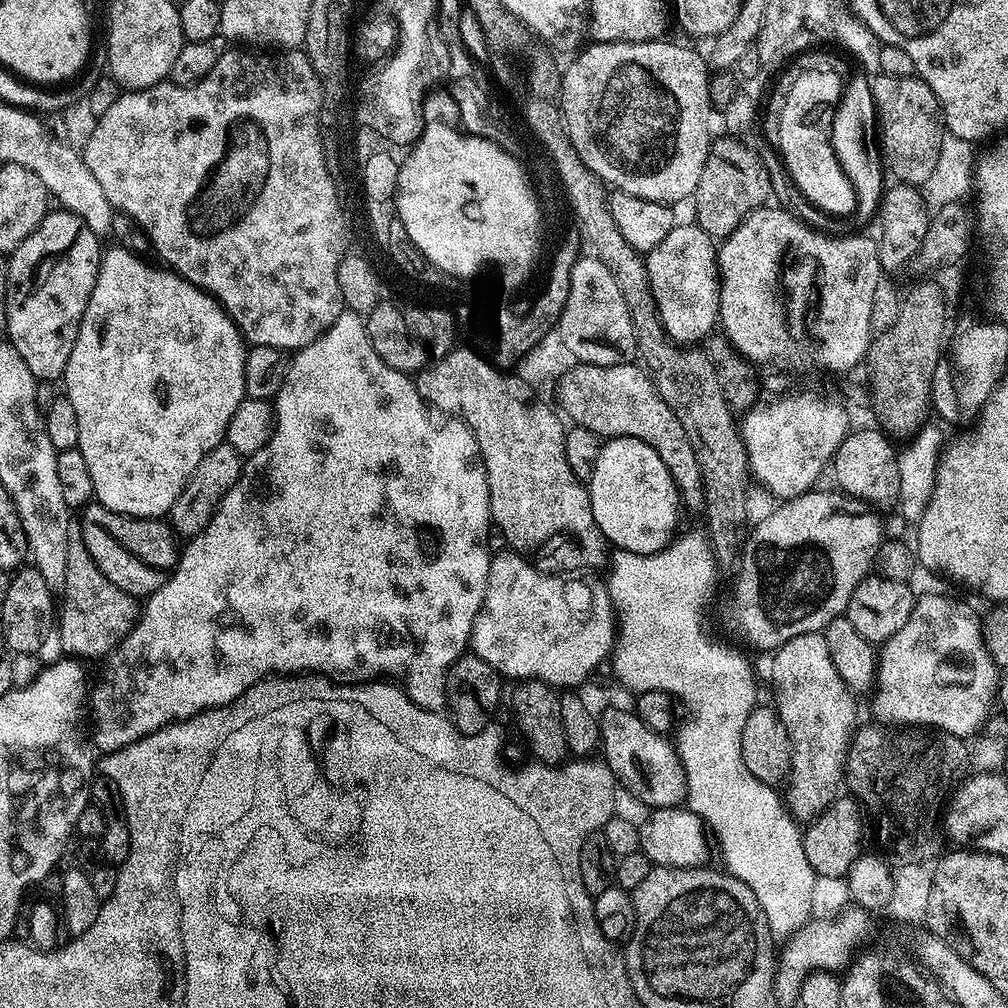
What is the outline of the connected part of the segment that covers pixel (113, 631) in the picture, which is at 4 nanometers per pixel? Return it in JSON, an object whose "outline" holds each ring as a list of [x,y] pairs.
{"outline":[[[76,522],[68,525],[68,545],[66,546],[66,586],[62,603],[58,608],[58,632],[60,644],[65,653],[76,658],[84,656],[107,657],[115,653],[120,643],[128,637],[128,632],[138,619],[138,600],[127,587],[118,585],[104,573],[90,558],[90,550],[84,545],[81,525]]]}

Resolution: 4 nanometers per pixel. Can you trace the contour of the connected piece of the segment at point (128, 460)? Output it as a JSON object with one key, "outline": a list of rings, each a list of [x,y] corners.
{"outline":[[[119,246],[103,249],[98,278],[94,282],[90,302],[82,314],[74,350],[70,350],[70,358],[66,362],[66,370],[62,377],[62,385],[64,384],[62,392],[68,397],[70,406],[74,406],[74,415],[78,418],[76,447],[80,449],[82,458],[86,458],[86,467],[90,469],[90,482],[94,482],[92,495],[95,503],[123,516],[164,518],[171,513],[178,494],[182,494],[198,462],[202,462],[202,458],[210,449],[225,443],[230,418],[234,418],[234,410],[238,410],[238,406],[246,398],[244,395],[246,341],[236,329],[236,323],[229,318],[224,307],[210,293],[194,286],[189,280],[167,267],[155,268],[154,265],[147,264],[144,259],[143,255]]]}

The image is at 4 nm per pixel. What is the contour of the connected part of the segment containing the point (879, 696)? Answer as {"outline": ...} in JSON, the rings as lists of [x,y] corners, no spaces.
{"outline":[[[936,592],[929,596],[917,595],[910,618],[906,618],[906,626],[885,640],[879,649],[874,691],[871,693],[872,712],[884,726],[927,726],[941,733],[949,732],[952,738],[969,738],[983,729],[993,711],[996,675],[996,663],[984,641],[984,625],[981,617],[976,617],[975,610],[952,596],[939,596]]]}

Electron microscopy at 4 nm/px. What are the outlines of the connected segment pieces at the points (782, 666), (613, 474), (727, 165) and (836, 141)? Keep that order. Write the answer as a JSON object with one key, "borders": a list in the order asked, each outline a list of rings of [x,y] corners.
{"borders":[[[[823,631],[798,634],[798,638],[790,638],[771,656],[772,688],[776,691],[774,707],[792,743],[792,771],[786,777],[786,808],[797,821],[811,822],[836,799],[844,784],[848,745],[858,727],[857,697],[842,674],[838,674]]],[[[629,436],[611,437],[601,447],[600,457],[594,466],[594,474],[586,482],[588,497],[594,510],[594,522],[609,545],[630,550],[634,554],[654,554],[672,543],[677,535],[676,523],[682,513],[680,492],[676,488],[670,470],[666,470],[666,462],[646,442],[638,442],[638,438]]],[[[720,138],[713,139],[708,150],[706,166],[702,166],[702,178],[698,178],[698,186],[694,193],[696,200],[695,223],[707,236],[723,238],[752,212],[765,207],[769,201],[765,197],[771,184],[766,178],[766,166],[757,156],[752,156],[746,148],[731,141],[724,142]]],[[[862,74],[848,80],[836,108],[835,121],[832,123],[832,145],[843,172],[852,184],[856,194],[855,219],[868,220],[879,211],[886,184],[882,182],[884,167],[873,136],[876,132],[876,106],[870,90],[869,79]]]]}

